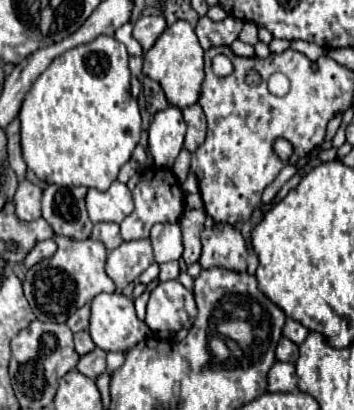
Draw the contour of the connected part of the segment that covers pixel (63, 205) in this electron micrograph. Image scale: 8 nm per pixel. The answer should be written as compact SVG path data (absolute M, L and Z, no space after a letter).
M47 186L43 192L43 218L51 224L55 234L71 240L85 240L91 236L91 220L85 210L85 186L63 188Z

